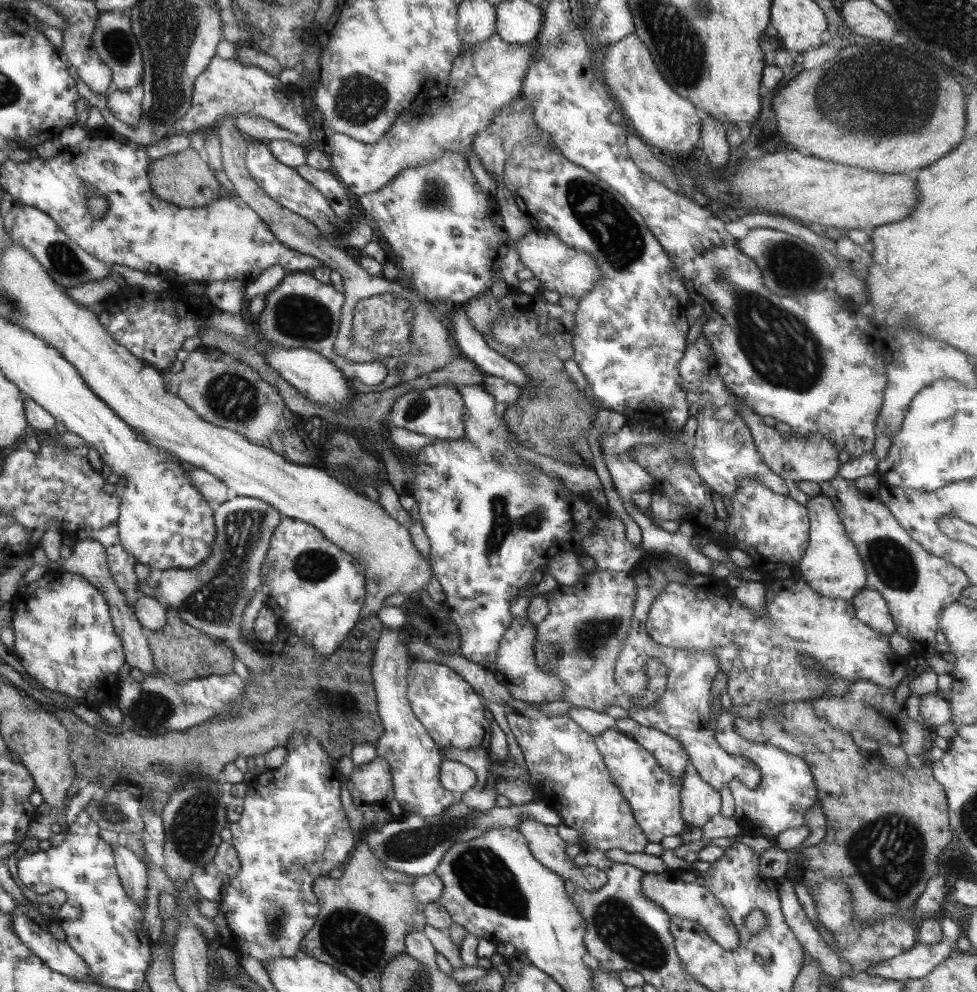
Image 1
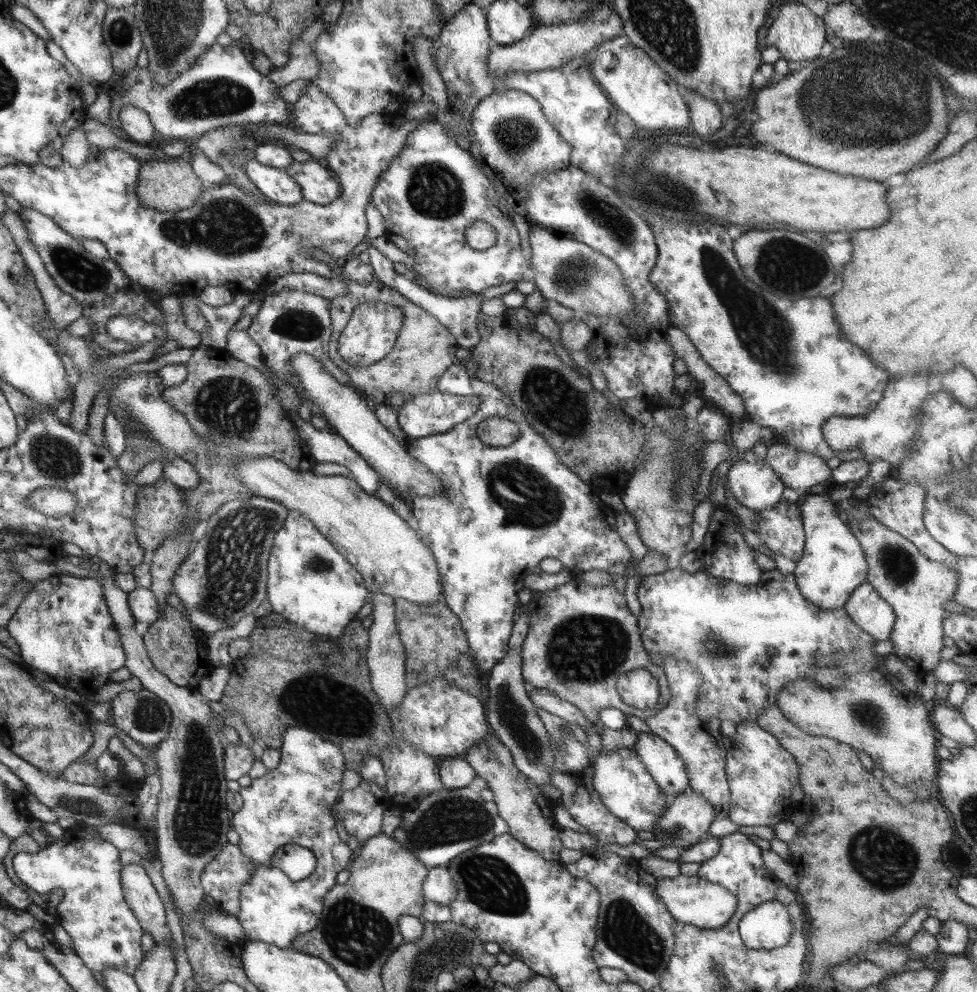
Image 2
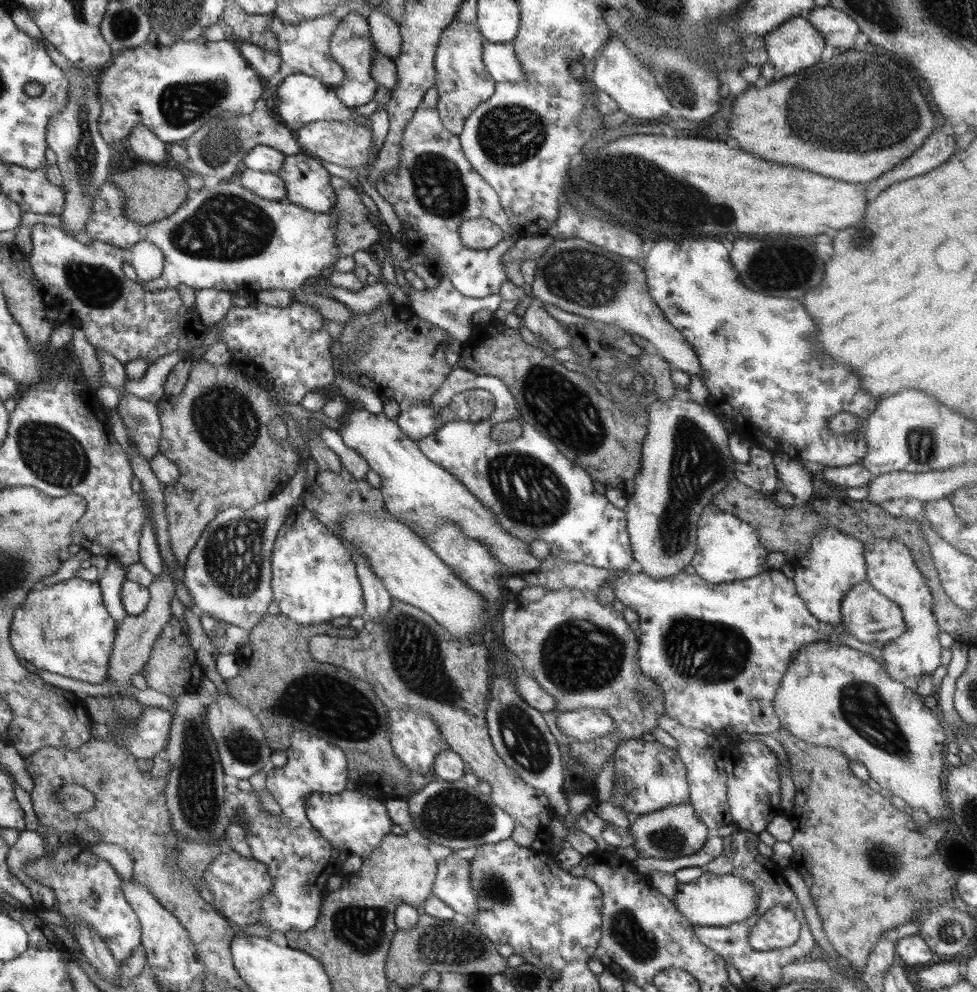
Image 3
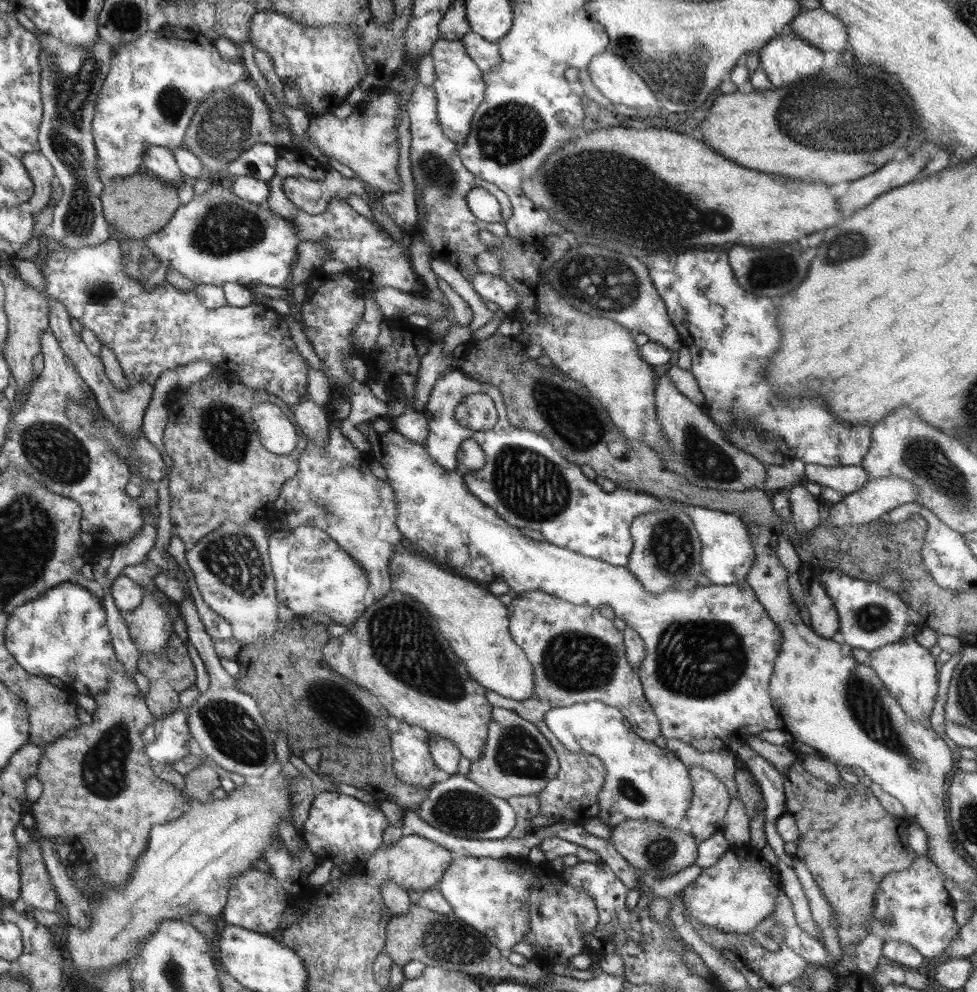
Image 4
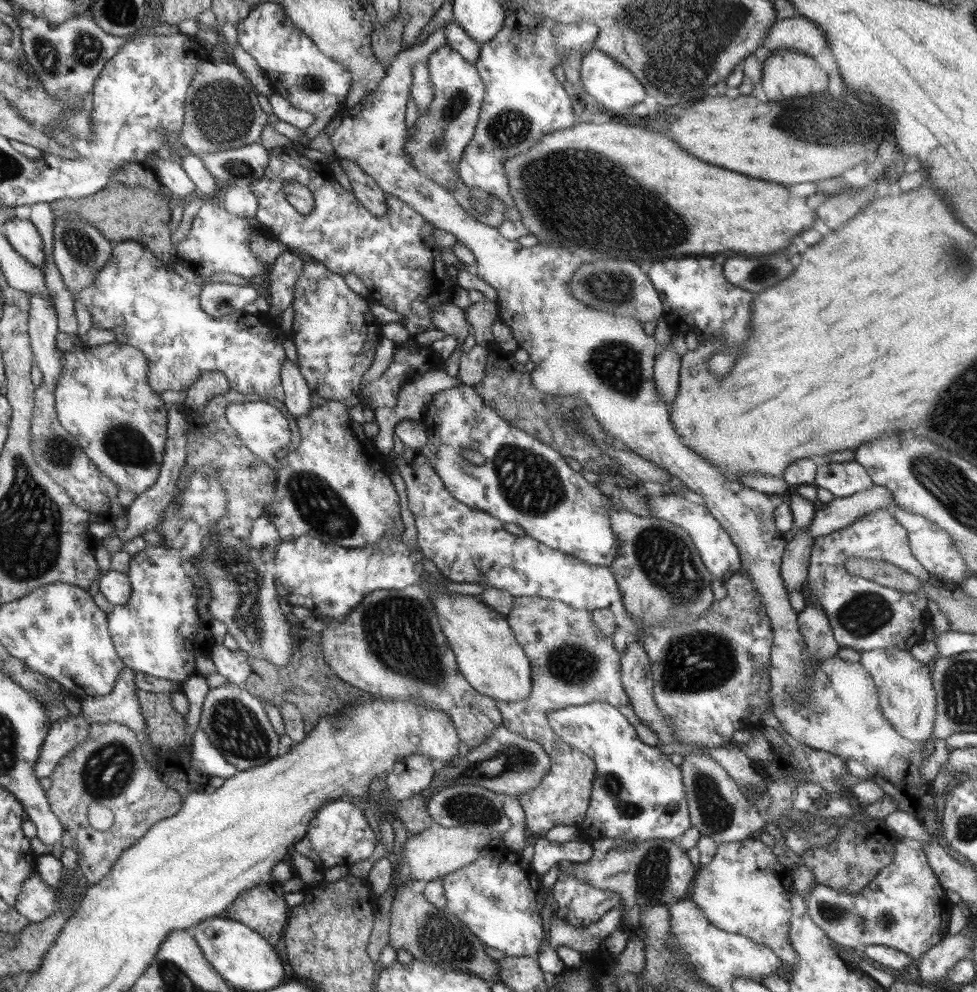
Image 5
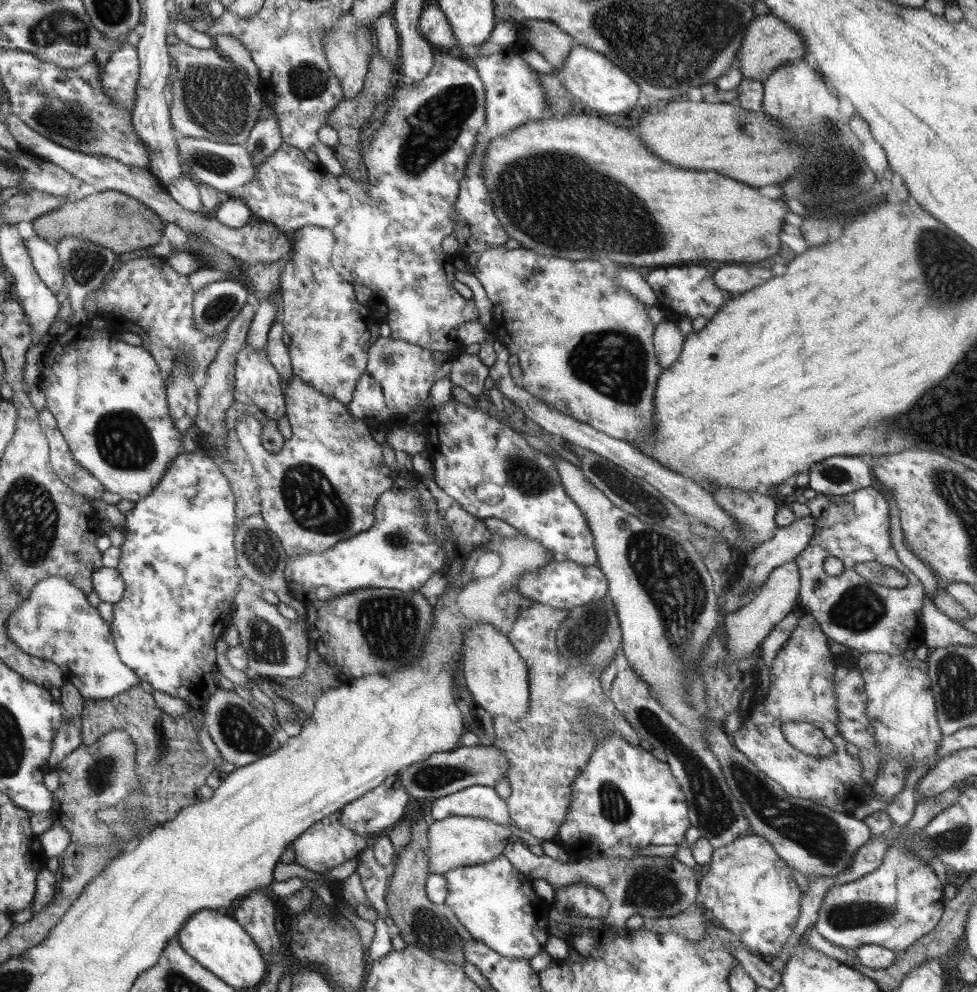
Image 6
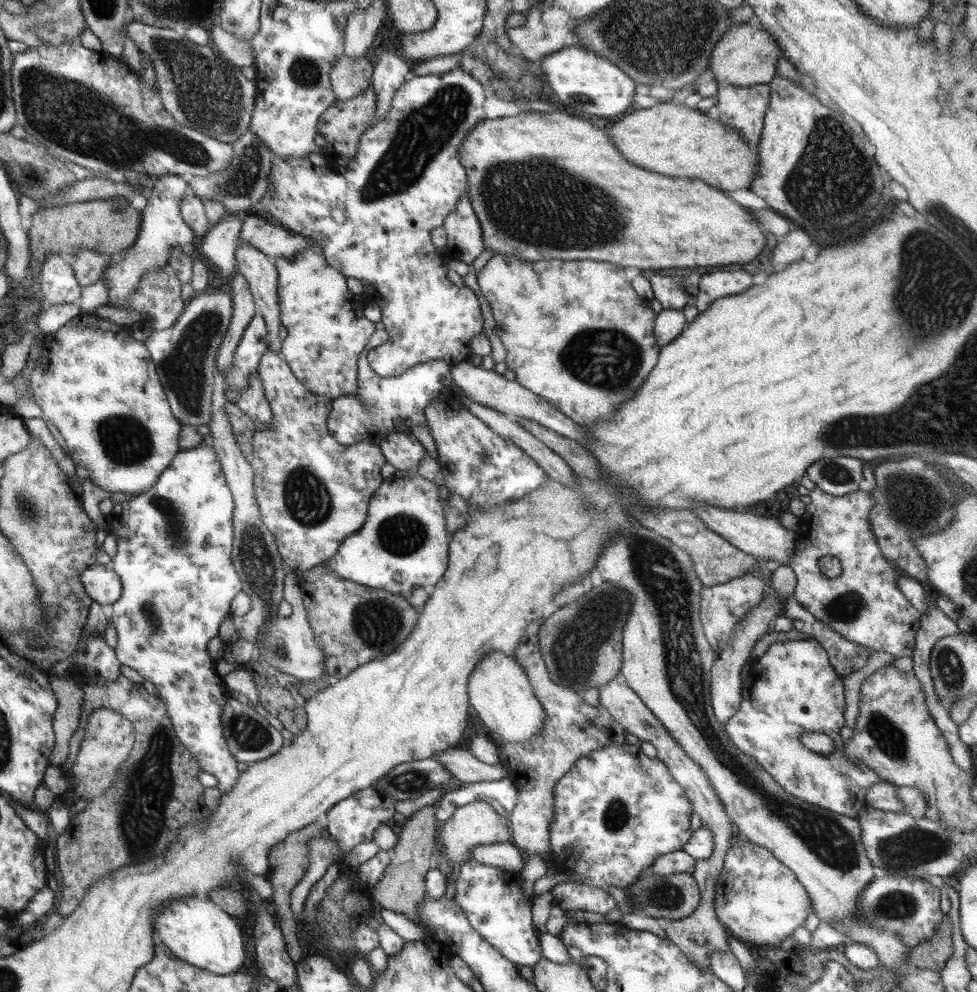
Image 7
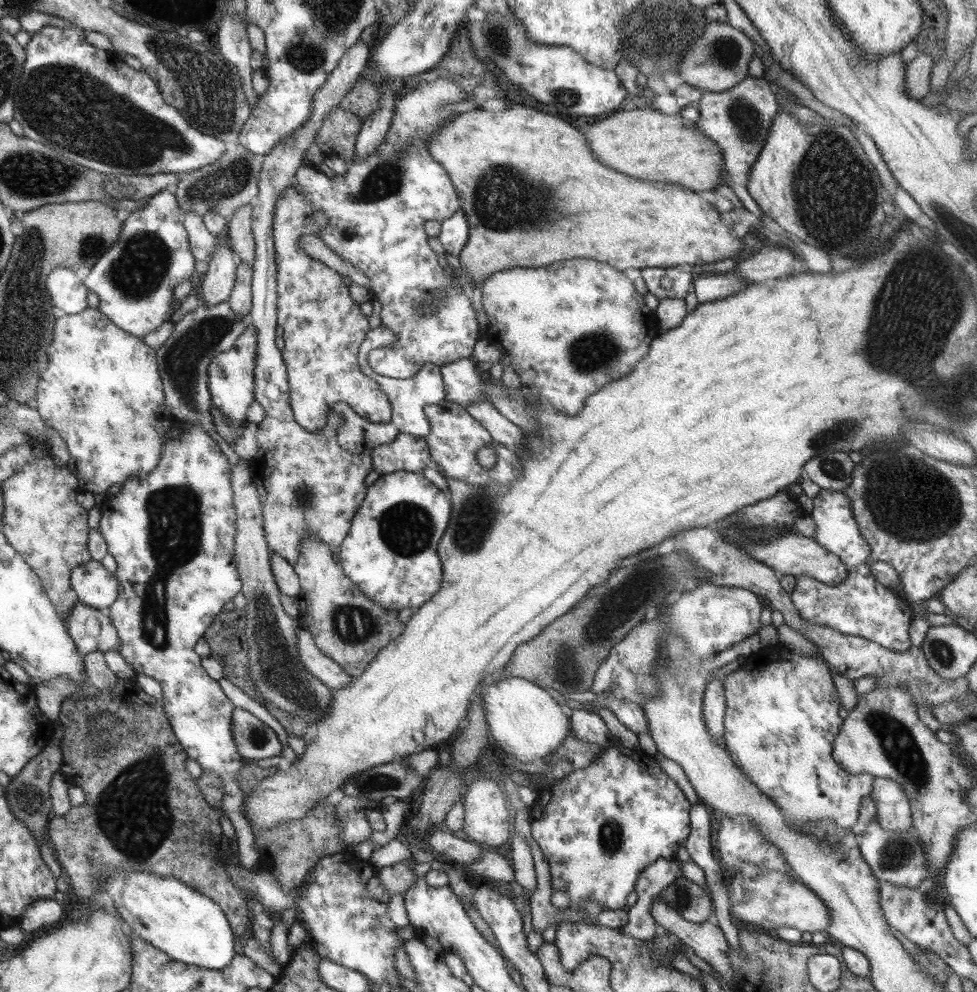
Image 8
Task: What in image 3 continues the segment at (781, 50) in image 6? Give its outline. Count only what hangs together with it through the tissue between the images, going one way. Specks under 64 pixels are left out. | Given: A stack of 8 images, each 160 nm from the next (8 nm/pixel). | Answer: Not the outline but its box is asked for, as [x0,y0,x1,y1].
[804,6,861,51]

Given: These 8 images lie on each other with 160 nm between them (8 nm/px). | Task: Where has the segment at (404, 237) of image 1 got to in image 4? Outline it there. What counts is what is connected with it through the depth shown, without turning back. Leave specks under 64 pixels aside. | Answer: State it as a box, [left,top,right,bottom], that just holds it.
[405,80,513,280]

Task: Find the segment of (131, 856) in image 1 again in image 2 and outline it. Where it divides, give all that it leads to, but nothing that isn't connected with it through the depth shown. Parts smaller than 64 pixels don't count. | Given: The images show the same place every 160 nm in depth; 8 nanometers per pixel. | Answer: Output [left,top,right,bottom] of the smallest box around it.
[122,864,175,951]

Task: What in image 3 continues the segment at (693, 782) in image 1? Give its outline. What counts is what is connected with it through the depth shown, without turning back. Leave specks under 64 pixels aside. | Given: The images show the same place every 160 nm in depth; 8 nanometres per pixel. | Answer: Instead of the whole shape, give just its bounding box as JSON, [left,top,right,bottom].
[626,803,710,858]

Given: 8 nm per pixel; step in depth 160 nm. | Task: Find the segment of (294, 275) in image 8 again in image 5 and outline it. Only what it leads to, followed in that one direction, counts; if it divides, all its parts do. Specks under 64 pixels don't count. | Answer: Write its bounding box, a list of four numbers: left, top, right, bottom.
[292,262,381,407]

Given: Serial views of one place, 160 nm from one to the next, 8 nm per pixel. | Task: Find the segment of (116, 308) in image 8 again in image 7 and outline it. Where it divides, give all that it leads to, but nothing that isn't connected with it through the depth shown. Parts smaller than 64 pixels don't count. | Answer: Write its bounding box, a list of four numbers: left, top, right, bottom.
[101,175,195,309]

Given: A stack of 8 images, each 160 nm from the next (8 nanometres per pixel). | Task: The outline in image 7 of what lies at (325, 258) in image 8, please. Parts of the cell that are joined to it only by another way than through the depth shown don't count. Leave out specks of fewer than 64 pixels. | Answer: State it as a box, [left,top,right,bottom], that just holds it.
[239,212,311,258]

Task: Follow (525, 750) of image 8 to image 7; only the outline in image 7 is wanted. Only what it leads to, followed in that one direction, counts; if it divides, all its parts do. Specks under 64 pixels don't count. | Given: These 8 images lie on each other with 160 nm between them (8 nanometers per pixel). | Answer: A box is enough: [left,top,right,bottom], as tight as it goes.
[468,651,546,743]

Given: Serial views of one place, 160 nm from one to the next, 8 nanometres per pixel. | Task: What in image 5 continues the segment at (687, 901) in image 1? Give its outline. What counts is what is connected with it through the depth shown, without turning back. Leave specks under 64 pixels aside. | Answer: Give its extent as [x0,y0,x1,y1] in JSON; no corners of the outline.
[688,837,797,963]

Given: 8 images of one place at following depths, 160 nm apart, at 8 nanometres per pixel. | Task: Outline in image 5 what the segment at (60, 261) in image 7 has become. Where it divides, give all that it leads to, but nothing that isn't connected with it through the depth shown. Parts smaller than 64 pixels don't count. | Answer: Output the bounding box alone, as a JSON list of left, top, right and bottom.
[4,215,46,271]

